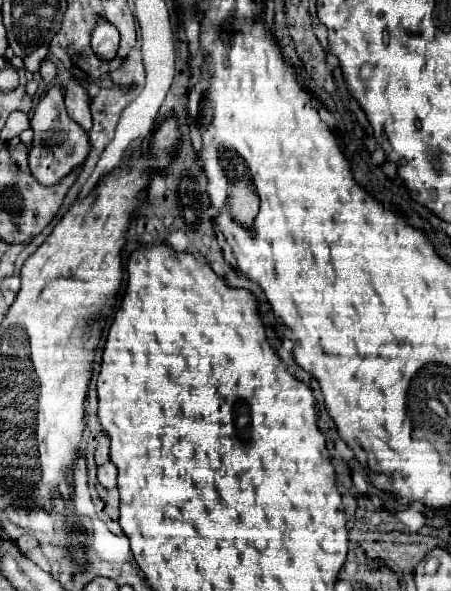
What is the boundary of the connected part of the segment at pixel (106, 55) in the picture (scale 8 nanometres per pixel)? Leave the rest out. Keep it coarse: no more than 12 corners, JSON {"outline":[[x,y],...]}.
{"outline":[[99,18],[91,32],[91,48],[103,60],[115,58],[119,30]]}

